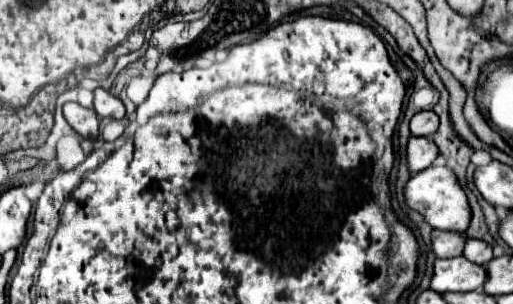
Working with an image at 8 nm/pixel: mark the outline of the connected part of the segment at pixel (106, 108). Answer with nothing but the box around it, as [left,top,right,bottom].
[93,87,125,119]

